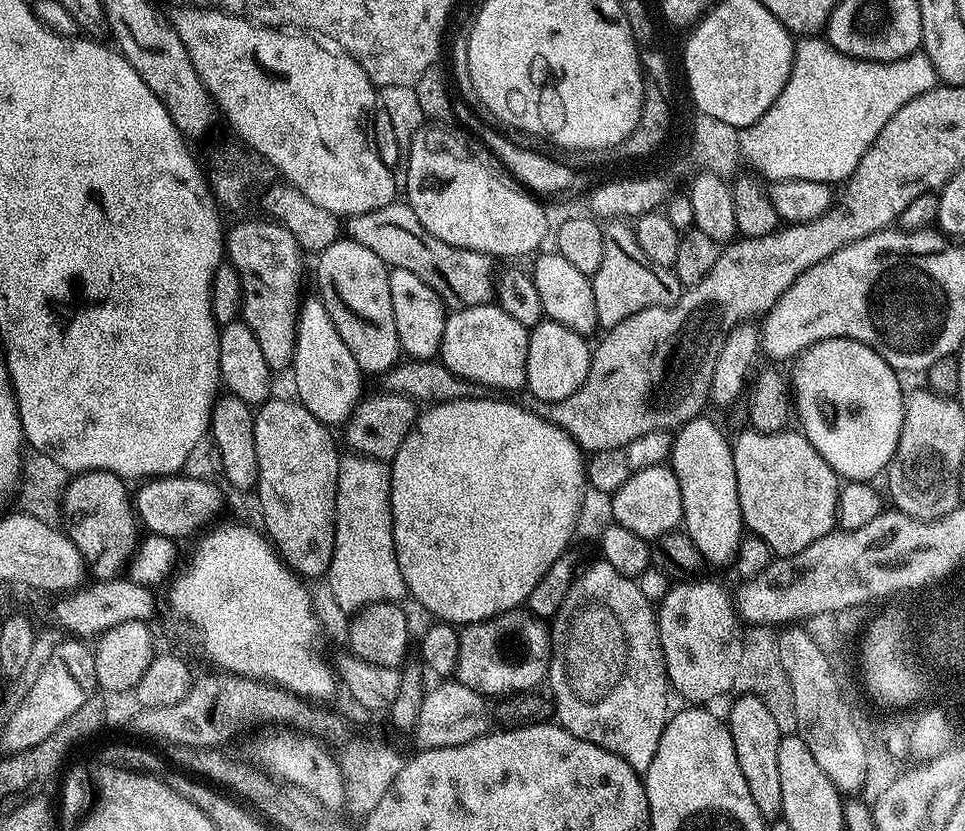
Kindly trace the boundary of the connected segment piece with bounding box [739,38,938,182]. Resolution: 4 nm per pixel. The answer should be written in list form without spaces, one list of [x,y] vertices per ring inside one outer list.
[[[800,38],[792,49],[792,73],[782,86],[782,94],[750,126],[739,129],[740,155],[743,163],[757,168],[765,181],[774,180],[832,180],[847,181],[852,171],[862,162],[862,154],[878,138],[882,126],[890,122],[890,118],[910,98],[918,98],[918,94],[926,94],[926,90],[937,87],[938,81],[934,66],[930,66],[930,58],[926,58],[923,50],[917,50],[894,62],[874,62],[859,60],[853,56],[842,54],[824,38]]]

